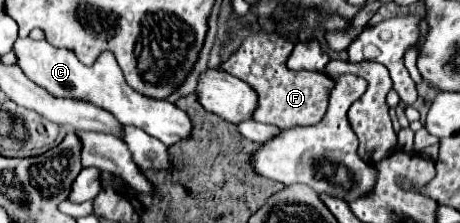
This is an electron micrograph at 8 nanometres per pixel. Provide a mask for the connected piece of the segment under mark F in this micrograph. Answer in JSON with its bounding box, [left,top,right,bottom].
[221,31,333,127]

